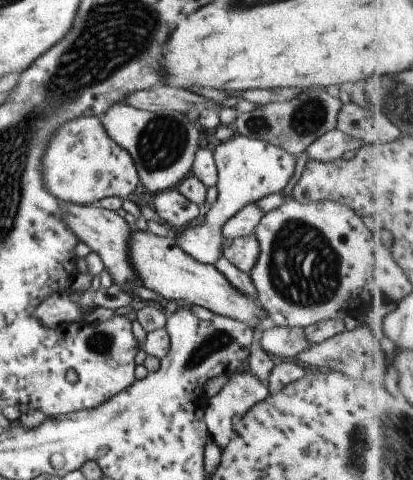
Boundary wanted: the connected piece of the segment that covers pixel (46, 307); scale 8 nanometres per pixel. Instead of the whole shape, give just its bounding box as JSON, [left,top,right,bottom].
[33,292,85,328]

